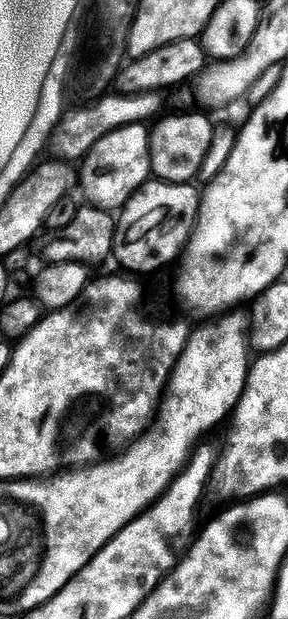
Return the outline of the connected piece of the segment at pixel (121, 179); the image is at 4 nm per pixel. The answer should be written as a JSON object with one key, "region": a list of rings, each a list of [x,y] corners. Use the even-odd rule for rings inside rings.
{"region":[[[144,125],[123,126],[103,136],[90,148],[79,166],[79,190],[101,210],[120,211],[150,181],[149,135]],[[81,167],[81,168],[80,168]]]}

